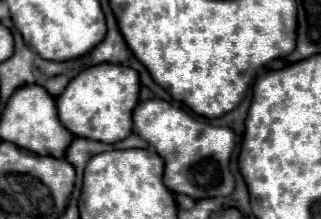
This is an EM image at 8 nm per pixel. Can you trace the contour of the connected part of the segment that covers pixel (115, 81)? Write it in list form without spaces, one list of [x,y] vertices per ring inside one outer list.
[[[94,65],[76,75],[62,95],[56,97],[58,117],[78,137],[116,143],[132,133],[132,111],[138,103],[140,77],[126,65]]]

